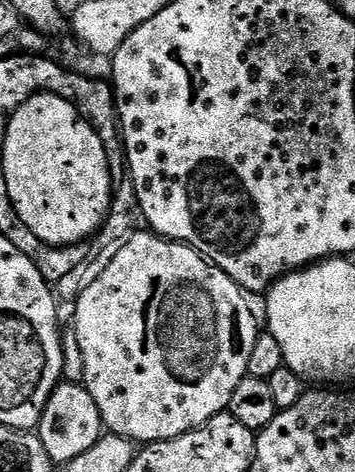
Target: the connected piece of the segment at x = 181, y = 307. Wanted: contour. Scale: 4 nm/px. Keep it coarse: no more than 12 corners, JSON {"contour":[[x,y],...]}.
{"contour":[[139,230],[76,300],[102,426],[138,445],[223,414],[260,319]]}

